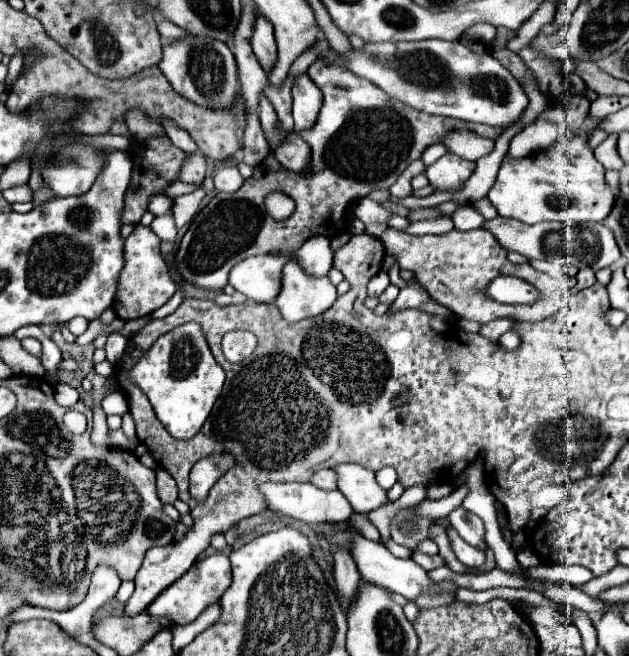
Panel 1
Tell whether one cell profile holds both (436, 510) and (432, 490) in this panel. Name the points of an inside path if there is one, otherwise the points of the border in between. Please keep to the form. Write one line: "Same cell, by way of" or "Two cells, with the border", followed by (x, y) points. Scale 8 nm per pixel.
Two cells, with the border (426, 498), (430, 500), (444, 499), (445, 497), (448, 497), (449, 495), (451, 495), (451, 493), (453, 493), (454, 487)

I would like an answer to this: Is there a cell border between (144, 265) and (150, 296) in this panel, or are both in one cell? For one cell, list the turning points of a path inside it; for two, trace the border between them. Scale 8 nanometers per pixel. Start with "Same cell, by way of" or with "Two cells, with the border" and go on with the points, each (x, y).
Same cell, by way of (147, 282)

